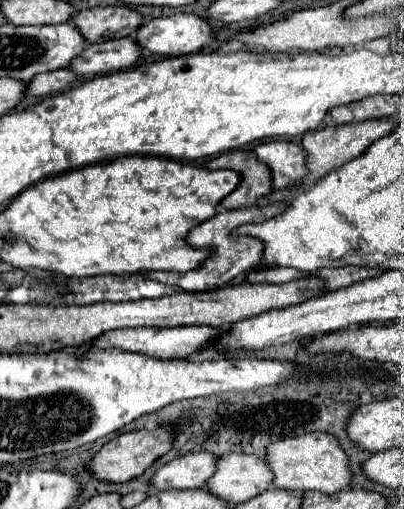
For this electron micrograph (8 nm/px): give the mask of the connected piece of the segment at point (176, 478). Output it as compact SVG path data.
M189 453L185 457L177 457L153 475L151 485L161 491L203 487L207 479L213 477L217 461L219 457L213 453Z

